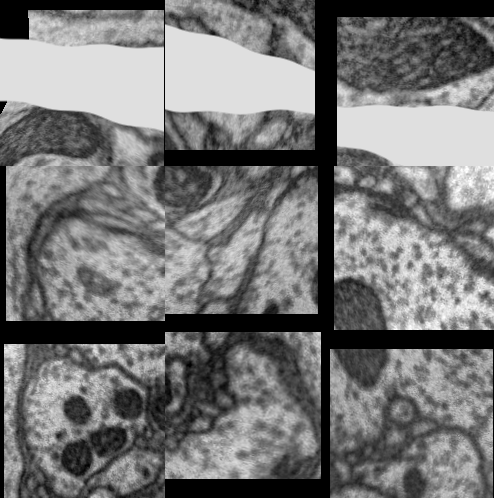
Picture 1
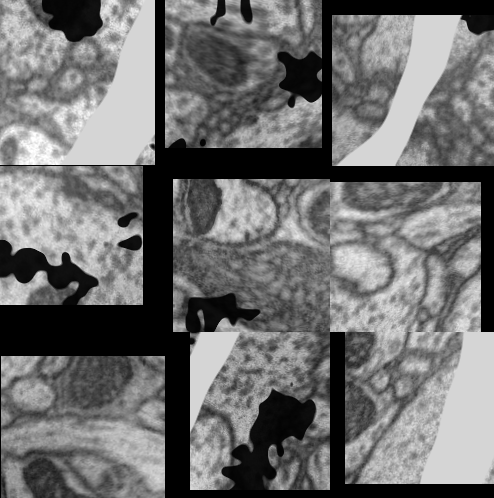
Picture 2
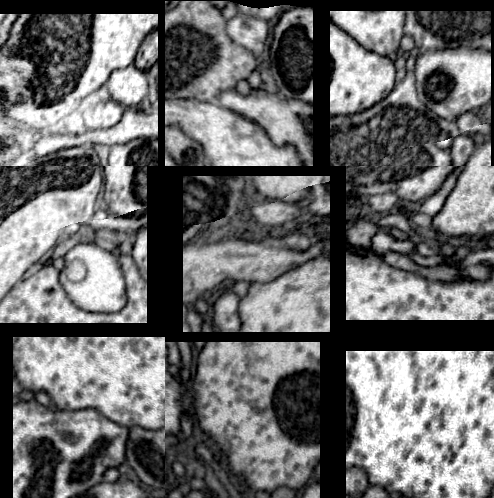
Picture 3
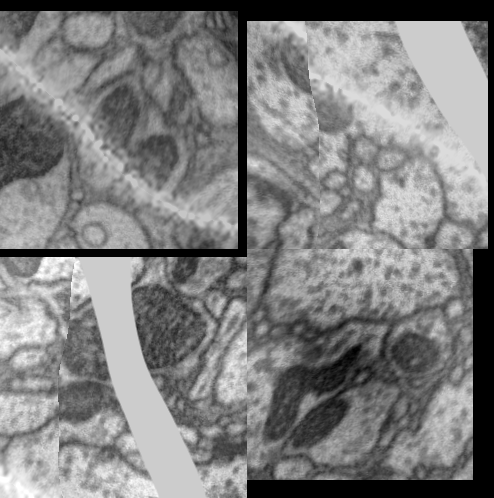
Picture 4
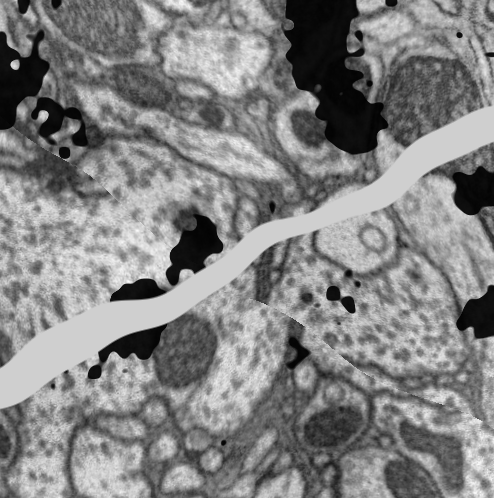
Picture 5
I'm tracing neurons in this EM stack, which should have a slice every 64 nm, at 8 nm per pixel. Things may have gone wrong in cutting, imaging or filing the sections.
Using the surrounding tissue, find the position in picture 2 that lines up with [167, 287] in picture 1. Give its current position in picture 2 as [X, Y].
[389, 307]

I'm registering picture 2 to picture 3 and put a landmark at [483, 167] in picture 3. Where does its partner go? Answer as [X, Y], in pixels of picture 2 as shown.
[398, 434]

